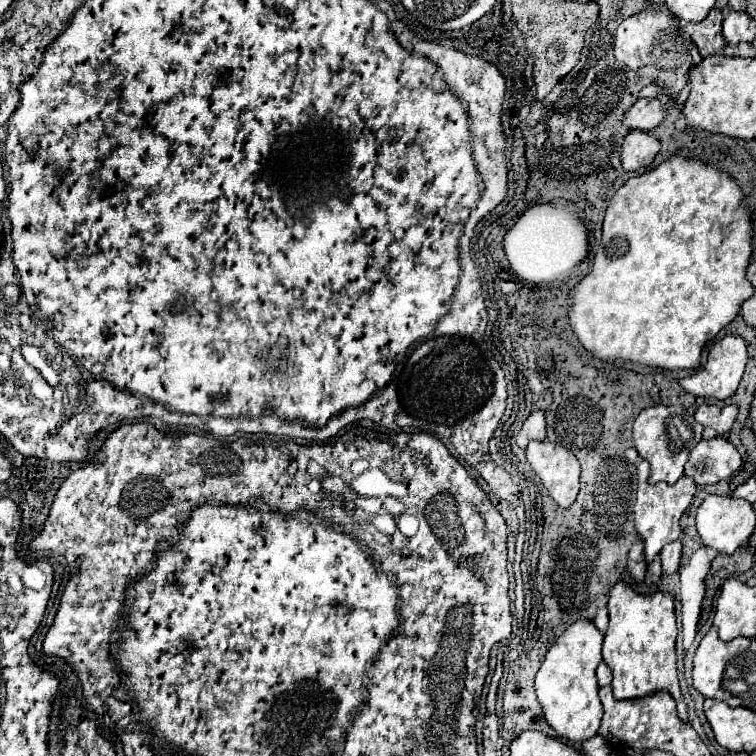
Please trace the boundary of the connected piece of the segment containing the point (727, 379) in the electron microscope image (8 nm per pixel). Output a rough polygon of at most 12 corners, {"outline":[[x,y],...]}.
{"outline":[[726,335],[702,371],[680,381],[696,397],[728,399],[746,367],[746,343]]}

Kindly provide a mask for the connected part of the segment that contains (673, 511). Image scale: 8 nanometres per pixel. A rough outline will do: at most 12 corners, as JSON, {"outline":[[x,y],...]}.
{"outline":[[638,465],[636,533],[646,563],[682,533],[680,517],[696,493],[682,477],[650,485]]}

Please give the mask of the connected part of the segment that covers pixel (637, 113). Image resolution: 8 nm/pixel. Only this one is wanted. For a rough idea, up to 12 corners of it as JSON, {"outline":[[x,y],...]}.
{"outline":[[638,99],[624,113],[630,131],[652,131],[664,119],[658,99]]}

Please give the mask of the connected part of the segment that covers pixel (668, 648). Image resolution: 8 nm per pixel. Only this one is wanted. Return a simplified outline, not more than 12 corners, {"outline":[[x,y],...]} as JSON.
{"outline":[[616,583],[602,657],[614,699],[668,691],[676,673],[674,599]]}

